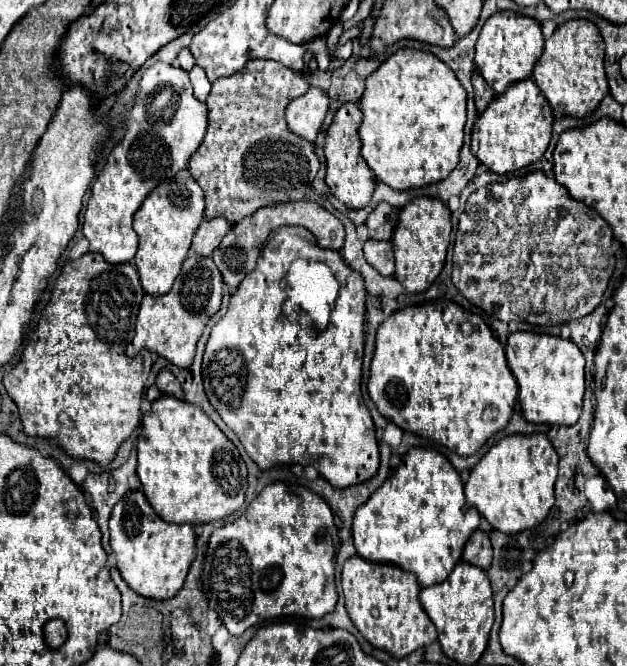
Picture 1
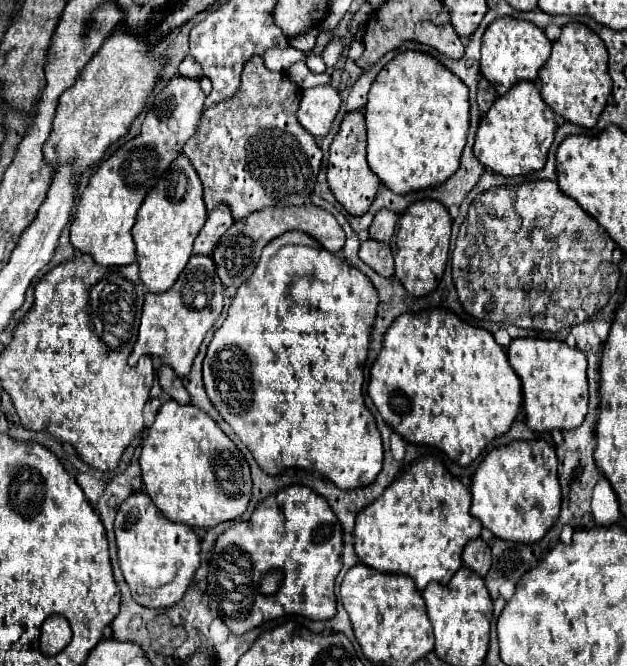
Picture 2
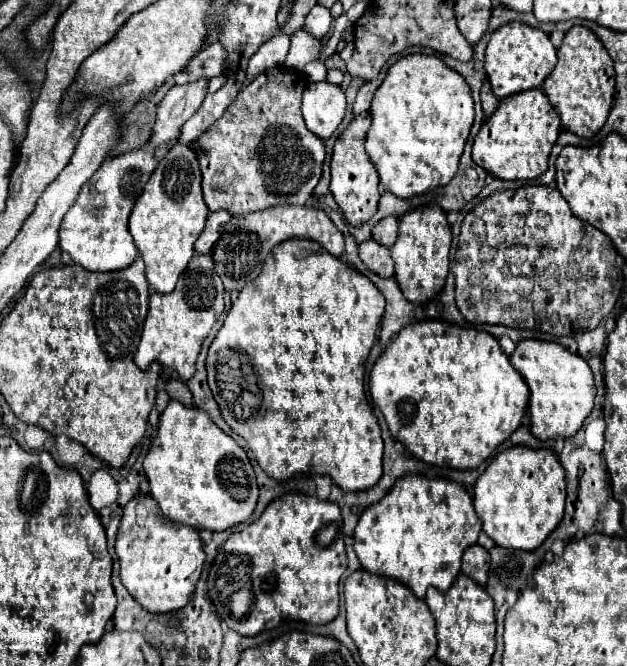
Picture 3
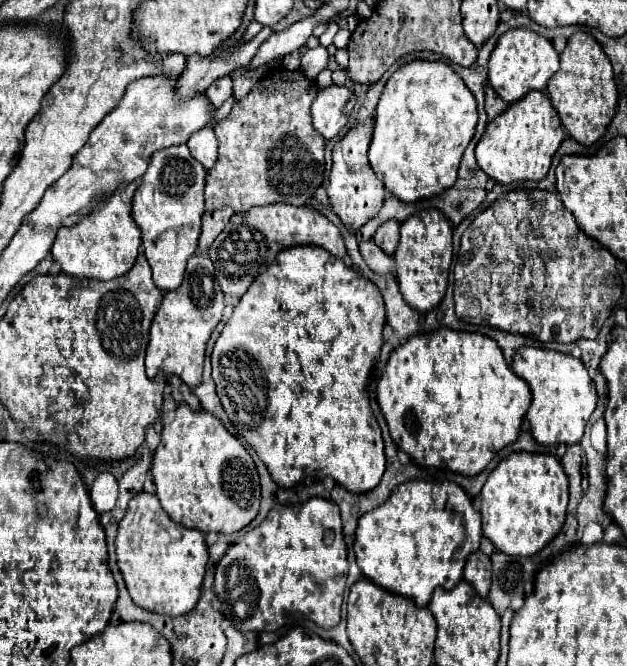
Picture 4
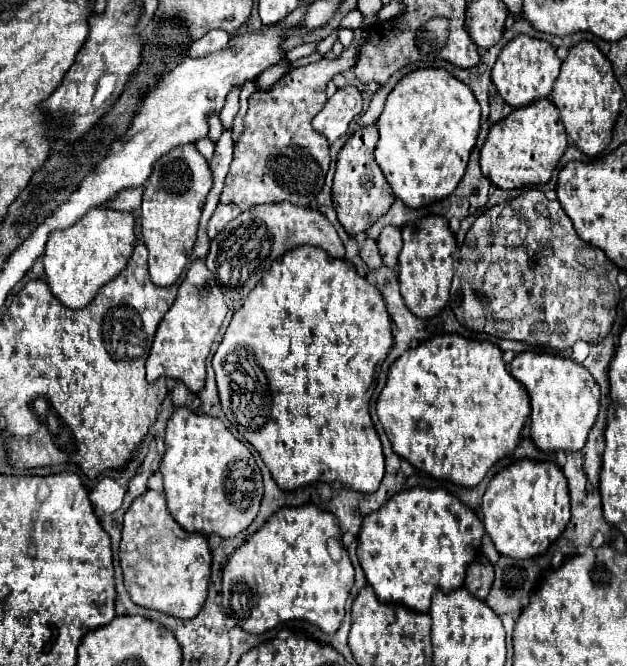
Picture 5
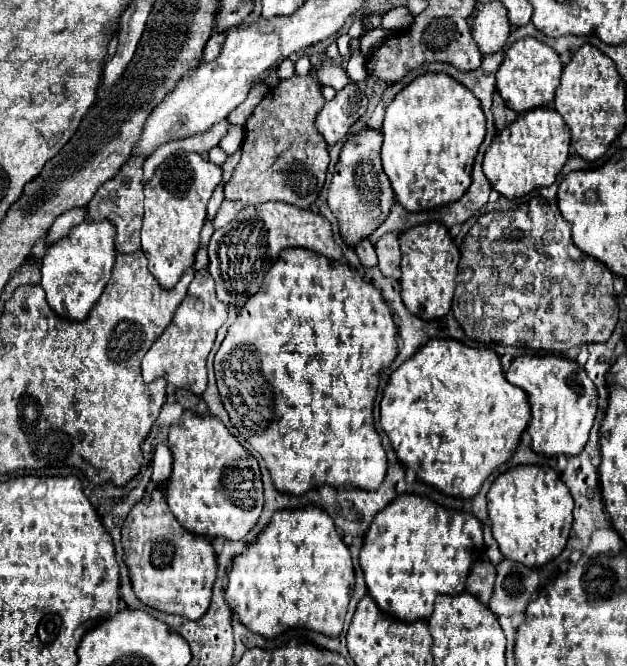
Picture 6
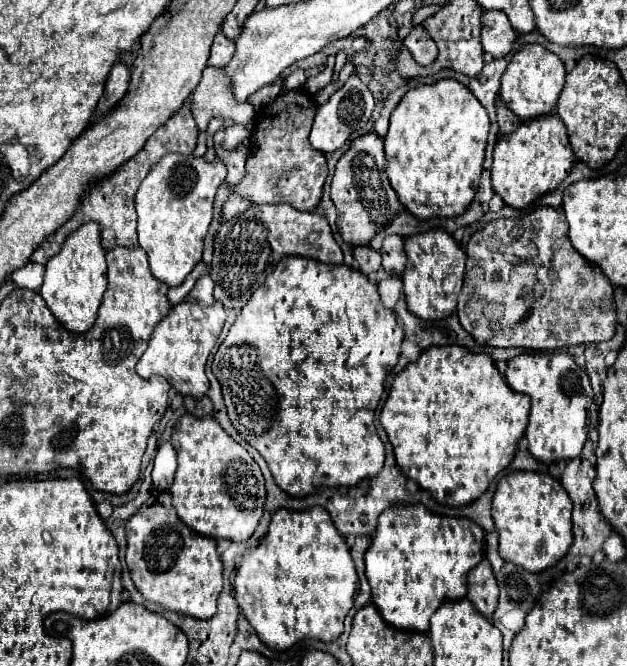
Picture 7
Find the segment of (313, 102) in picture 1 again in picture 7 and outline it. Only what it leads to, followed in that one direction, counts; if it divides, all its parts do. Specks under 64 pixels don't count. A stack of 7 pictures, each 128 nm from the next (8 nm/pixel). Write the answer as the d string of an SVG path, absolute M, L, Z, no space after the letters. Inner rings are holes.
M352 74L346 84L336 90L332 94L332 98L324 104L324 106L318 106L318 112L316 112L316 118L314 118L314 126L312 126L312 132L310 132L310 144L320 150L320 152L334 152L338 150L354 130L360 128L360 122L368 122L370 116L372 116L372 108L374 108L374 98L368 90L366 84L362 84L362 80Z

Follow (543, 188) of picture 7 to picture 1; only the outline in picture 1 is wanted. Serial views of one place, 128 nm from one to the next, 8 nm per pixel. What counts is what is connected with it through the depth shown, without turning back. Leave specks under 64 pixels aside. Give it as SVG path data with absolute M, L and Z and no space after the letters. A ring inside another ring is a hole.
M520 80L510 84L498 94L492 104L478 116L472 128L472 152L492 172L508 174L538 162L548 148L552 134L552 108L540 88L532 80Z

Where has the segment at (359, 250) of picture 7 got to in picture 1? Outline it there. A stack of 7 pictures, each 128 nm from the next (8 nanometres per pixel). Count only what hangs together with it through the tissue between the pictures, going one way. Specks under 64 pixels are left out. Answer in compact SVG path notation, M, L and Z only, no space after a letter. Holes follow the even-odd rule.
M366 240L366 244L364 244L364 258L382 276L392 276L394 274L394 254L392 254L392 244L390 242Z

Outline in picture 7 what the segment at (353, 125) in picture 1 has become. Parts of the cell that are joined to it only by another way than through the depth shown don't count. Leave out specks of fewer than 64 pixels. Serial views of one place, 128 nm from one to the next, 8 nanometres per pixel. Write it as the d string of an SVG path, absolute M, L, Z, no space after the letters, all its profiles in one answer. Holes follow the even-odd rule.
M368 132L352 140L346 154L338 160L332 178L332 202L338 212L338 232L352 246L368 244L380 228L384 228L402 208L384 170L384 144L376 132Z

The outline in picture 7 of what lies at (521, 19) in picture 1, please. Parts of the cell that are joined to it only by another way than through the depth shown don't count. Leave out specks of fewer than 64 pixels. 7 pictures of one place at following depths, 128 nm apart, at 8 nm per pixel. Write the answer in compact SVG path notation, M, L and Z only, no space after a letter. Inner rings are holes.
M524 44L512 56L512 60L508 62L508 68L504 70L500 98L522 120L550 114L556 106L558 94L564 88L564 76L566 76L564 64L556 54L552 54L550 50L546 50L540 44Z

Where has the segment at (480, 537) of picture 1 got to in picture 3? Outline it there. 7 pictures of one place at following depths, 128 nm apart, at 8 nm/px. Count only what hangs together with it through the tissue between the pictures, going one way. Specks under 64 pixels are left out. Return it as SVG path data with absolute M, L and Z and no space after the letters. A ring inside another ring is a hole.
M480 544L470 546L462 556L462 574L472 576L472 580L476 580L480 586L484 586L486 578L488 578L488 570L490 570L488 550L482 548Z

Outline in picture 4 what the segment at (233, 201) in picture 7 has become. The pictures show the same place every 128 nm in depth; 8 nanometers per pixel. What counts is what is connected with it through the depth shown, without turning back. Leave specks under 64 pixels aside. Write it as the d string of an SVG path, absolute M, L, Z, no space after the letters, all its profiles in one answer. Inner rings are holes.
M222 208L222 210L206 212L202 216L202 234L200 234L200 242L198 242L200 252L206 252L210 248L210 244L224 230L224 226L228 224L228 220L230 220L232 214L234 214L232 208Z

